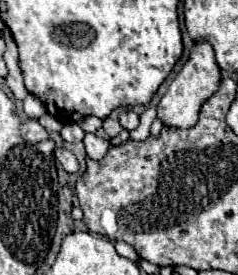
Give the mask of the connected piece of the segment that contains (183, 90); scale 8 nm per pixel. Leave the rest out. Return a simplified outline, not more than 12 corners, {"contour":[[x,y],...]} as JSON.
{"contour":[[195,41],[157,117],[189,129],[219,89],[221,73],[209,41]]}

